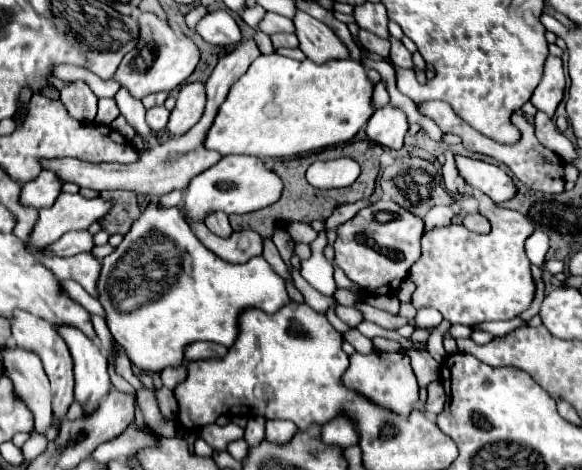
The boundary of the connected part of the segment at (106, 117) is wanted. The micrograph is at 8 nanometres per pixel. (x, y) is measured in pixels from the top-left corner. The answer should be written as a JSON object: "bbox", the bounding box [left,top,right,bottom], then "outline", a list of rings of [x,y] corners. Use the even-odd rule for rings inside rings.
{"bbox":[95,99,119,125],"outline":[[[99,99],[99,113],[95,117],[95,123],[99,125],[111,125],[119,117],[119,107],[115,99]]]}

